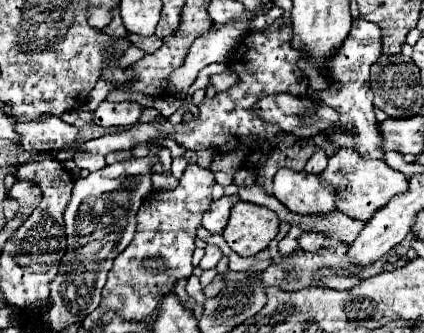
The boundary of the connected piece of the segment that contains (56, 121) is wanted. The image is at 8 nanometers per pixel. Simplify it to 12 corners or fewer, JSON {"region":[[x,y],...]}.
{"region":[[59,116],[17,124],[27,152],[57,152],[77,142]]}

